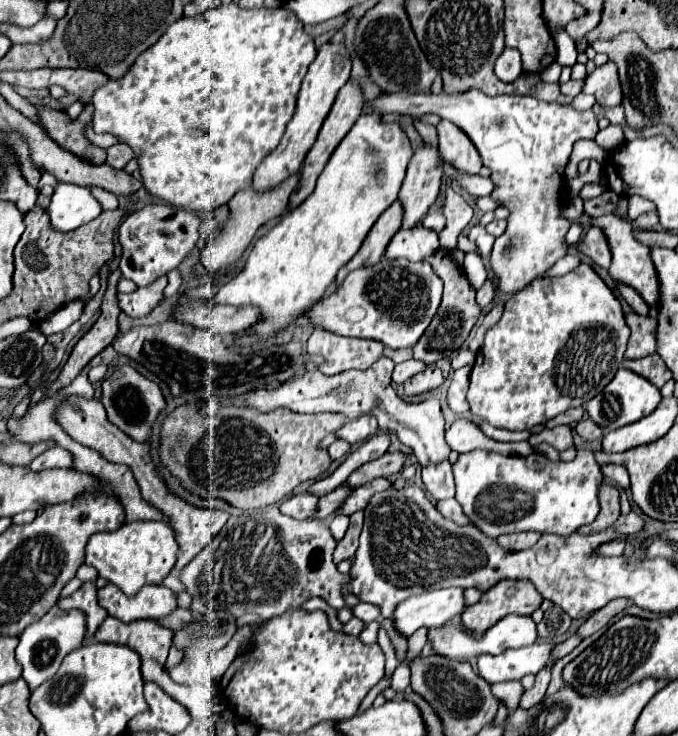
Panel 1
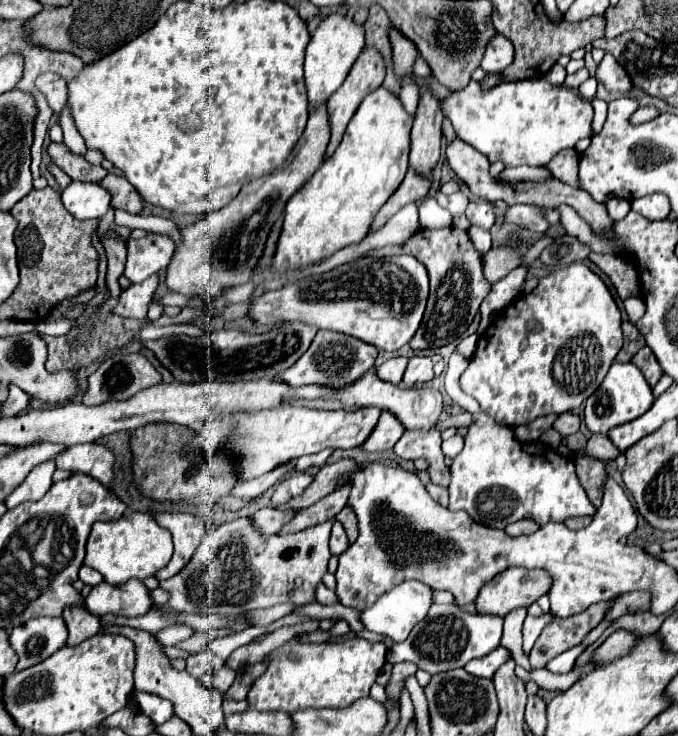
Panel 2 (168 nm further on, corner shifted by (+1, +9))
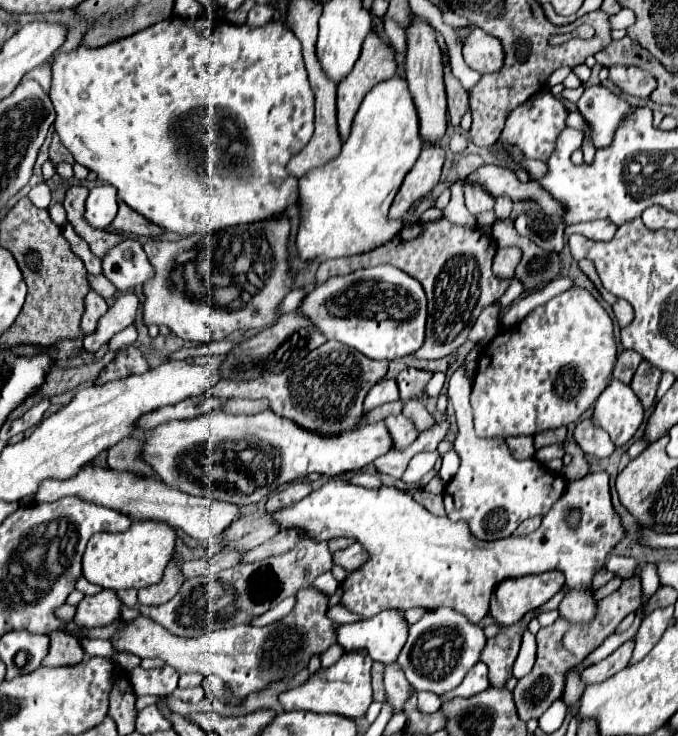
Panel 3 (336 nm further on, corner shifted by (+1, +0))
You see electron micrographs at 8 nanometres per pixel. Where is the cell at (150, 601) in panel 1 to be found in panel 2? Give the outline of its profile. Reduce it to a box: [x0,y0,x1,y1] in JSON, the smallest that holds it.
[85,578,153,616]

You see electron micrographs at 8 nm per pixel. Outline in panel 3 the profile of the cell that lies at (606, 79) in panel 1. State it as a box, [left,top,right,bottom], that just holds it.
[609,65,657,99]

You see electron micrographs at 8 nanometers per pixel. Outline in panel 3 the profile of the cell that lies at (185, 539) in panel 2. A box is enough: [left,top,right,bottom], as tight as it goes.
[137,563,183,607]

